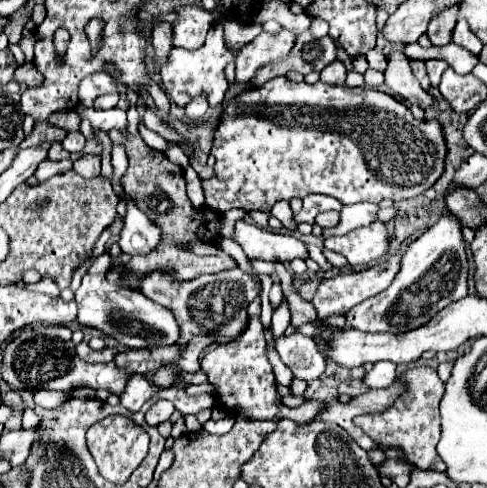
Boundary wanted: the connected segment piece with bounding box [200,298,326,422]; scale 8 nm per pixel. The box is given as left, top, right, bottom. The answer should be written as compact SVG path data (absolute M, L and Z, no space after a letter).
M256 298L250 306L248 306L248 328L246 332L240 336L240 340L230 342L230 344L222 344L222 346L212 346L204 358L200 360L202 364L202 372L208 376L208 380L212 384L216 384L218 392L218 406L222 406L226 412L232 414L240 414L240 416L248 416L250 420L282 420L282 418L290 418L294 422L310 422L322 408L326 408L324 402L320 400L310 400L298 408L286 408L280 404L280 396L274 388L276 380L274 380L274 372L272 366L268 362L266 356L266 340L264 340L264 326L260 322L260 298Z

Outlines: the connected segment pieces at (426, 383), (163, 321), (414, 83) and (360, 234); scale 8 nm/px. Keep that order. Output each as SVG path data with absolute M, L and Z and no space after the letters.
M432 366L410 368L398 380L404 384L404 392L394 400L394 404L380 414L356 416L354 424L360 426L382 450L400 448L404 452L406 462L414 464L416 468L444 472L446 464L442 462L442 458L436 452L436 444L440 440L438 404L444 396L444 382L440 380L436 368L432 368Z
M108 252L98 256L84 274L80 288L74 292L74 300L78 304L78 320L84 326L102 330L106 336L112 336L116 342L128 348L154 348L176 344L176 340L180 338L180 324L176 322L172 310L148 300L142 292L110 284L104 278L106 270L110 268L110 260L112 258Z
M402 52L388 54L388 68L384 70L384 76L386 86L396 98L406 98L408 104L418 104L424 110L436 104L436 100L426 90L422 90L420 82L414 78L408 58Z
M376 220L366 228L348 232L346 236L330 236L324 240L324 246L342 254L348 264L362 266L388 254L388 230L384 222Z

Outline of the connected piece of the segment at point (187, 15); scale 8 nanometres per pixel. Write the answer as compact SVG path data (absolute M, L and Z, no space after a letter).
M178 6L176 14L178 20L172 22L172 44L186 50L200 48L214 22L212 14L198 6Z

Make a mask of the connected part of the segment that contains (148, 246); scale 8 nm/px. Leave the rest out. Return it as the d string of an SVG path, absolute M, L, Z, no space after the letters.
M124 202L128 206L128 214L124 220L124 228L120 232L120 248L122 252L136 256L136 254L150 254L162 240L162 232L152 220L144 218L142 212L136 208L134 202Z

